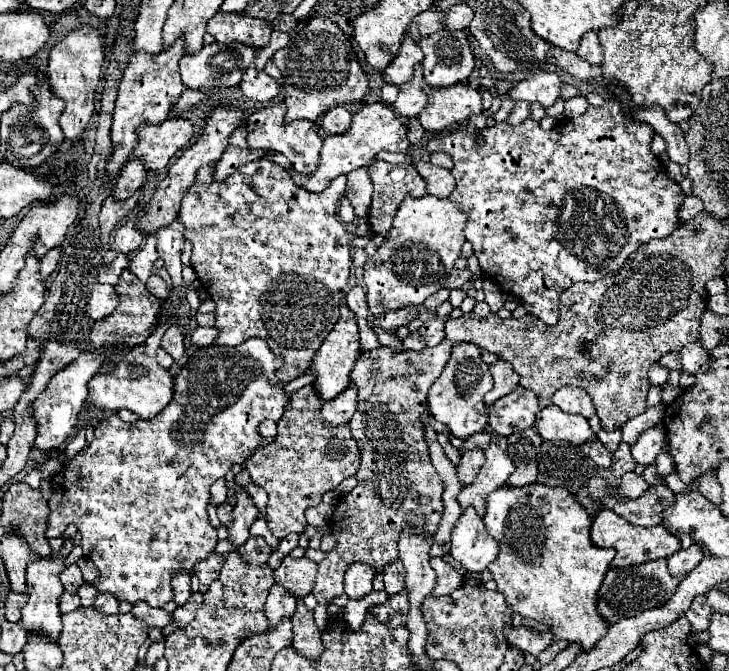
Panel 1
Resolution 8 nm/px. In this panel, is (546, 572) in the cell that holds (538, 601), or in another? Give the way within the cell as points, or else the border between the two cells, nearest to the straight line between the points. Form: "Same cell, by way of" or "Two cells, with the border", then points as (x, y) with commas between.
Same cell, by way of (537, 587)

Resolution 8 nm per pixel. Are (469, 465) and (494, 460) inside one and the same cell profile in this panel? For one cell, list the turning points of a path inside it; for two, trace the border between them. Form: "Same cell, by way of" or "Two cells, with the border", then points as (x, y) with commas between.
Two cells, with the border (462, 488), (468, 487), (473, 483), (480, 468), (485, 464), (485, 454), (483, 451)

